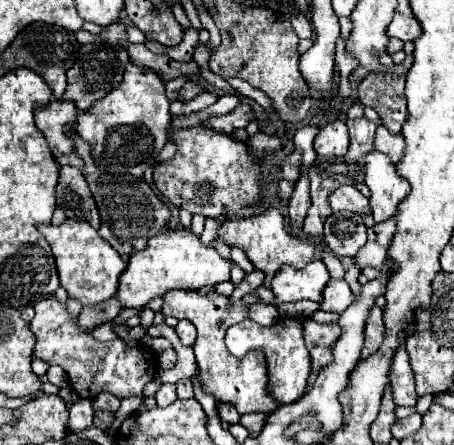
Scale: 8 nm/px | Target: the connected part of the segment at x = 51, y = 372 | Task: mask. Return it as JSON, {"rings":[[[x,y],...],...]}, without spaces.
{"rings":[[[52,365],[46,373],[50,383],[56,385],[59,388],[67,386],[69,383],[66,372],[57,365]]]}

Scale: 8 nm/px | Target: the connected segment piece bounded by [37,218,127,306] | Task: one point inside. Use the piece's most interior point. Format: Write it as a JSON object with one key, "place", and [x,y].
{"place":[89,268]}

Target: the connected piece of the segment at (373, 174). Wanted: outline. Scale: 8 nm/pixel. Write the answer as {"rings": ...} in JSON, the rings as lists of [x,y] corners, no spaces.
{"rings":[[[377,150],[365,156],[365,184],[371,190],[371,208],[375,224],[381,224],[397,214],[397,206],[407,198],[409,184],[403,180],[389,158]]]}

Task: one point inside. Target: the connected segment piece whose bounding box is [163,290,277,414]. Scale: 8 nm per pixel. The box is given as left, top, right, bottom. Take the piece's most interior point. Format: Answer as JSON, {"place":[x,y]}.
{"place":[242,382]}

